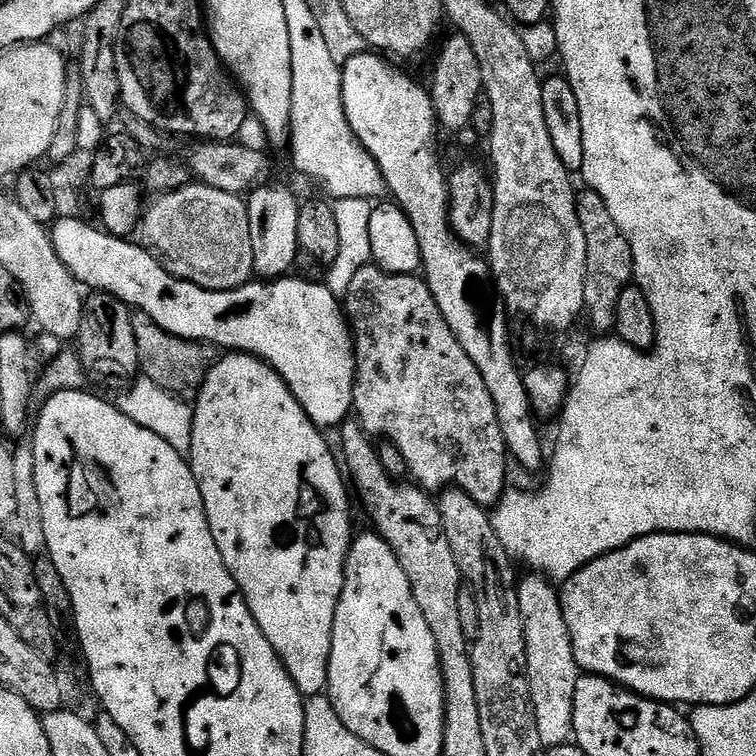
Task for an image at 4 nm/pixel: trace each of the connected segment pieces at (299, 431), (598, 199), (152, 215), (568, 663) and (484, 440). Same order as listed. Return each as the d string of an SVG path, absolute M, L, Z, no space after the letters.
M224 354L217 359L216 365L204 379L204 385L200 387L199 396L195 397L192 421L194 422L194 438L188 456L192 473L198 482L198 490L202 490L202 502L206 510L210 534L214 534L214 542L218 542L218 554L222 554L222 562L226 562L226 570L230 570L234 582L240 587L240 592L244 595L244 601L254 622L258 622L262 634L266 634L266 642L270 642L270 646L276 652L276 657L283 662L284 669L290 674L300 695L305 698L319 696L328 687L334 614L344 585L344 567L348 550L352 547L354 539L352 504L348 501L350 488L346 483L345 473L342 471L341 461L334 448L334 453L332 453L332 448L328 445L327 438L324 437L327 435L317 428L316 423L306 414L306 410L302 410L298 398L294 398L294 394L286 386L282 377L265 360L259 360L256 356Z
M584 190L576 197L578 222L582 222L582 234L586 234L586 290L584 306L588 320L596 334L608 334L615 329L618 300L634 280L632 270L632 251L630 242L618 230L618 222L610 214L606 202L602 202L602 194Z
M189 182L182 188L175 188L173 192L157 195L153 200L156 201L152 205L149 203L146 211L143 213L142 233L144 232L144 240L142 239L142 244L143 247L155 255L156 259L163 264L167 272L174 274L180 280L194 282L206 290L214 290L215 292L225 292L226 290L240 288L243 284L247 284L253 279L254 246L250 246L250 218L248 217L247 203L241 197L235 196L234 194L226 194L226 190L214 190L210 186L199 182Z
M528 574L516 586L518 606L524 619L526 634L526 666L528 667L528 685L534 718L538 726L538 738L545 749L557 748L559 744L567 744L573 739L572 719L574 718L574 686L580 679L581 669L576 667L570 630L566 626L564 611L560 605L560 593L557 585L543 574Z
M369 266L358 270L358 274L354 274L354 282L350 282L350 290L348 295L343 297L342 304L346 309L347 323L352 330L356 353L356 381L352 391L355 419L364 427L364 431L369 436L373 438L381 436L382 439L389 440L396 447L397 454L404 459L405 466L412 471L413 478L411 477L411 479L425 492L439 494L445 488L461 488L466 494L470 494L470 498L474 498L474 502L491 509L504 497L506 491L504 483L508 480L508 464L510 465L508 447L502 438L502 426L498 426L498 410L494 406L494 398L490 398L490 390L486 390L486 382L482 382L482 374L478 374L478 366L474 366L474 362L470 362L470 354L466 354L466 350L462 350L458 338L454 338L450 326L446 326L446 318L442 318L442 314L434 302L434 294L428 289L427 283L416 274L395 276L382 271L381 268Z

